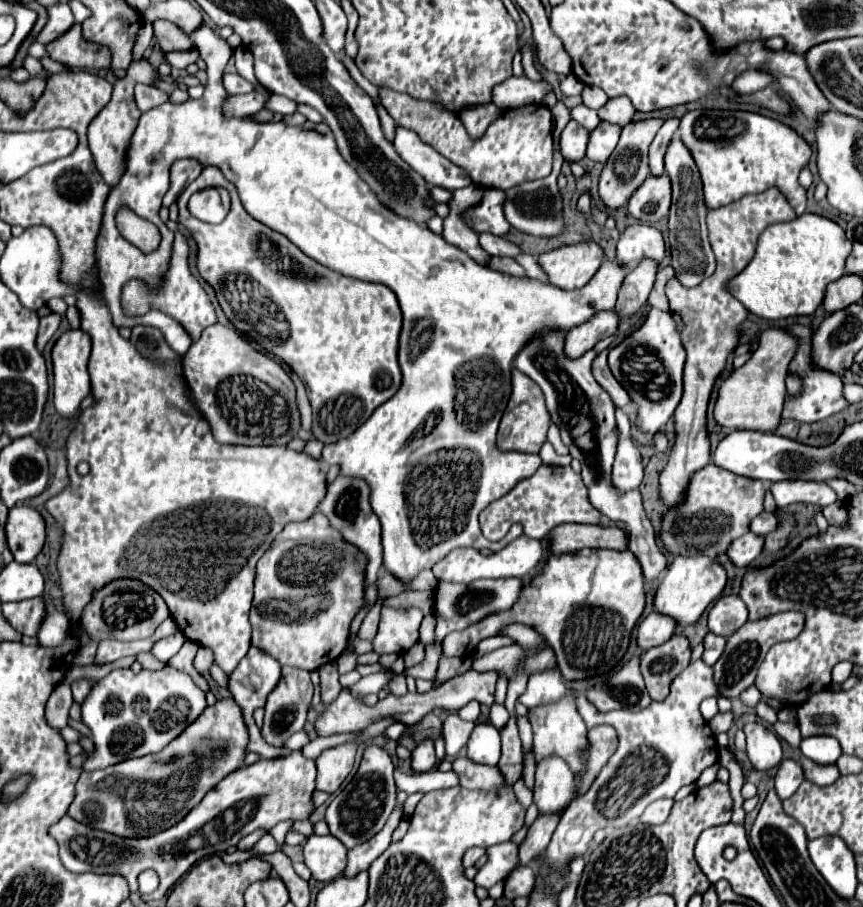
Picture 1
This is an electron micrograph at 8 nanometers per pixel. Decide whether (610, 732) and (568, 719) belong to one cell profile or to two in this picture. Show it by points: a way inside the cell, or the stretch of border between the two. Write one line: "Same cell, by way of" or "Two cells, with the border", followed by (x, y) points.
Two cells, with the border (578, 781), (581, 778), (581, 774), (584, 774), (587, 771), (586, 755), (587, 752), (590, 750), (590, 742), (588, 741), (587, 736), (589, 730)

